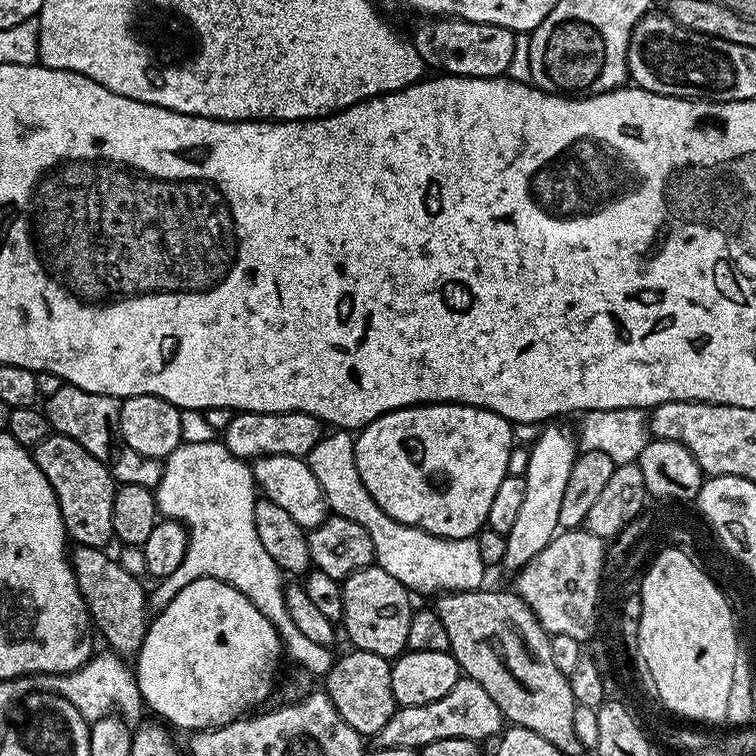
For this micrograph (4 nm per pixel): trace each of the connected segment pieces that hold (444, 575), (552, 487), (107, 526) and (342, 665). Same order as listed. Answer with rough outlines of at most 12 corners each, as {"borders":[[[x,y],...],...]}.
{"borders":[[[351,431],[306,459],[329,509],[370,534],[413,593],[477,591],[478,540],[390,518],[370,498]],[[545,427],[528,453],[526,498],[505,536],[519,570],[557,535],[578,455],[573,429]],[[49,434],[31,453],[54,490],[67,535],[113,539],[106,466],[74,438]],[[348,650],[326,691],[338,714],[372,738],[398,707],[385,657]]]}

